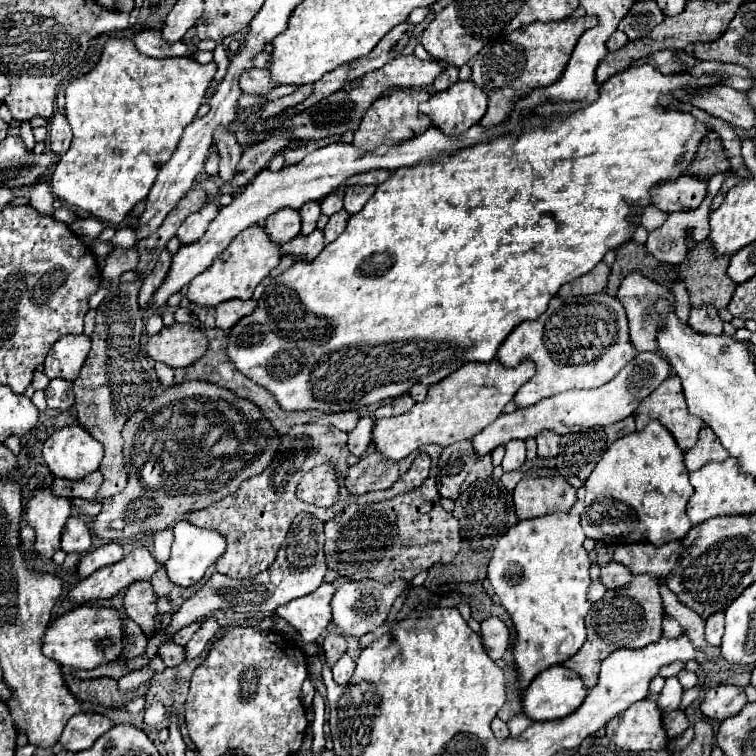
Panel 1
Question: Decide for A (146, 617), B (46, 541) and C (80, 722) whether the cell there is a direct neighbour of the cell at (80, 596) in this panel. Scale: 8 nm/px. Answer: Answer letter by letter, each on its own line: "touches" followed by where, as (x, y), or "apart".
A: touches (134, 581)
B: apart
C: apart

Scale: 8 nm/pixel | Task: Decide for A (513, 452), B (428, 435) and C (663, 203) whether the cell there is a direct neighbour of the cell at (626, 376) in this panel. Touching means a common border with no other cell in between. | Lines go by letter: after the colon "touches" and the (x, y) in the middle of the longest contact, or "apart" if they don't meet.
A: touches (514, 439)
B: touches (485, 426)
C: apart

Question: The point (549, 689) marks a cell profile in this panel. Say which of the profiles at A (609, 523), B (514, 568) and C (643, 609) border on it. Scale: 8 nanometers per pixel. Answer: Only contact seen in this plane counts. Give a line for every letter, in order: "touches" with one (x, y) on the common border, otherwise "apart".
A: apart
B: touches (539, 673)
C: touches (578, 674)

